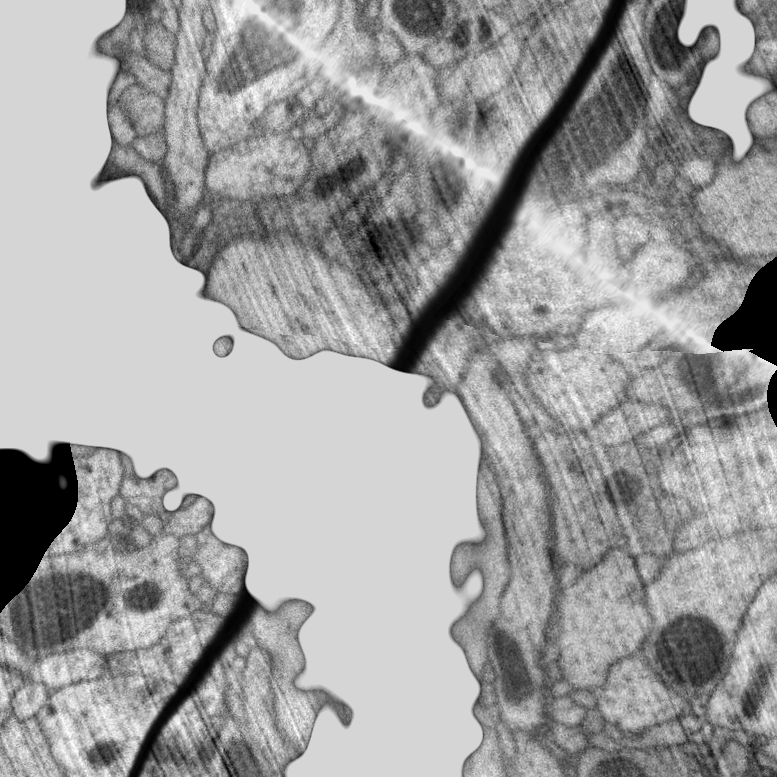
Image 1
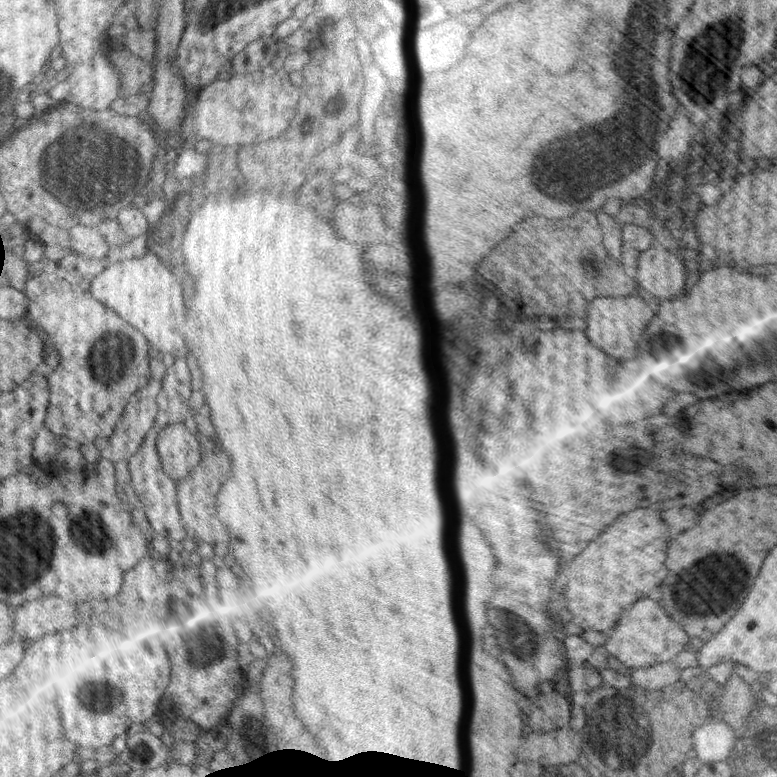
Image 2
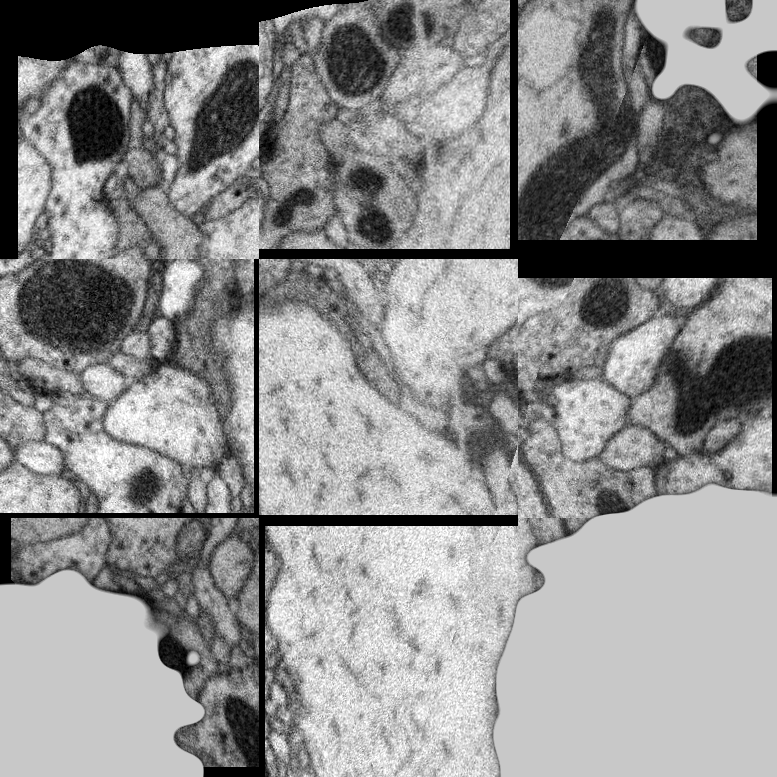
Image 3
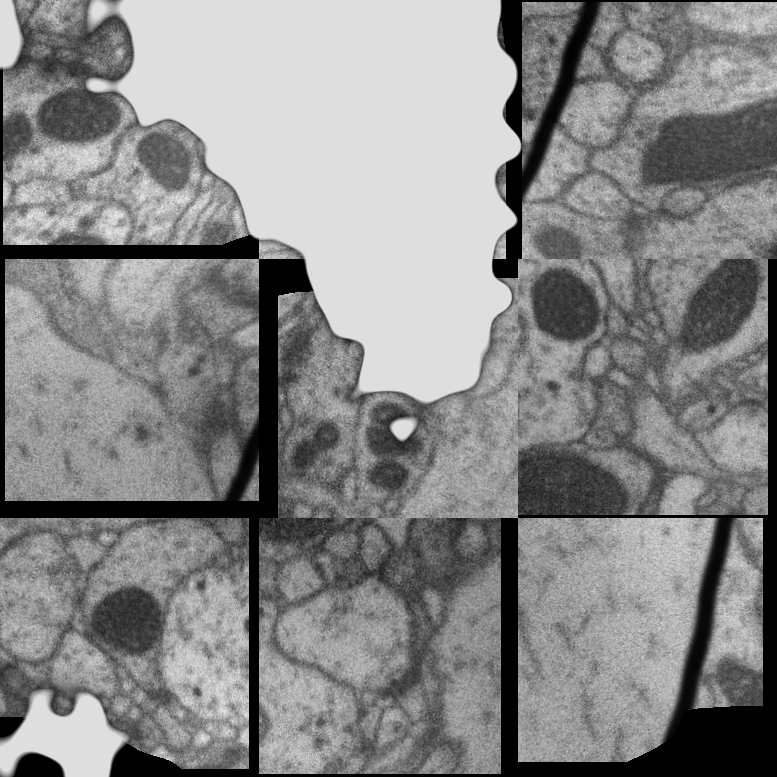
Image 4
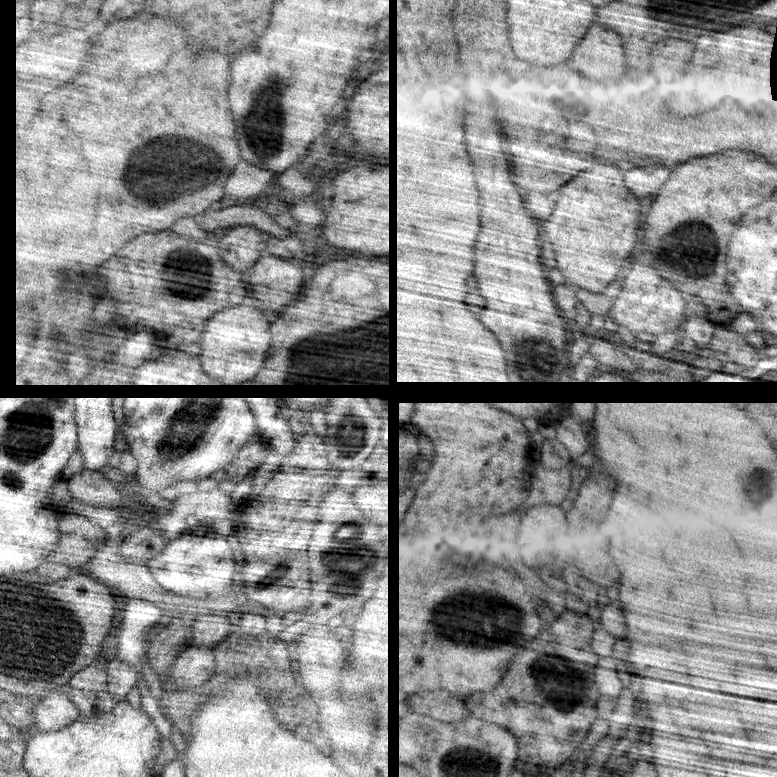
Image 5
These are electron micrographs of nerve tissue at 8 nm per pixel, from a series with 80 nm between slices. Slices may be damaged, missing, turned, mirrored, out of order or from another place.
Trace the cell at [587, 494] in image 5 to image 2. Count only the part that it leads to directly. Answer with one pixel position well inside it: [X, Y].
[196, 507]

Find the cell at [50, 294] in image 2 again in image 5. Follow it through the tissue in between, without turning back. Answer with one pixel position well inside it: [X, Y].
[482, 465]

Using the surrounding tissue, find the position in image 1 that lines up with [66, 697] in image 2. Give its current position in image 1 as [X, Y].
[74, 752]

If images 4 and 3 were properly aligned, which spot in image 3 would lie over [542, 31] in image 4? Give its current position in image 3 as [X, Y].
[541, 324]

